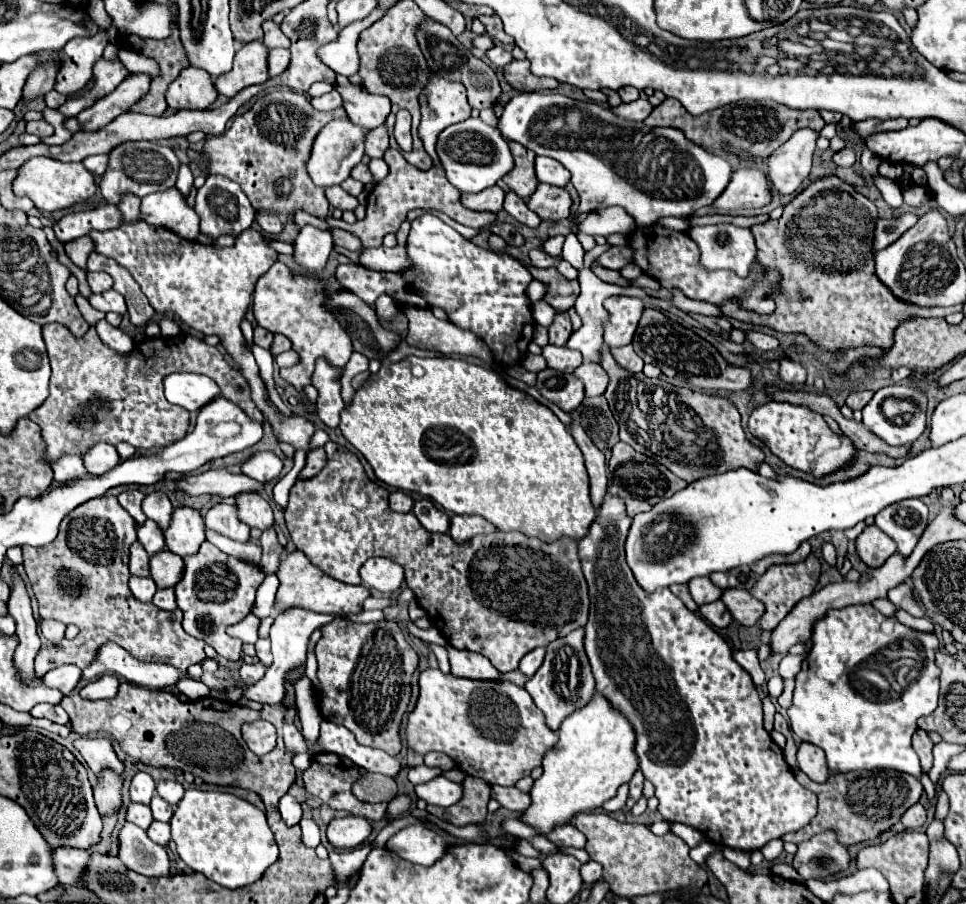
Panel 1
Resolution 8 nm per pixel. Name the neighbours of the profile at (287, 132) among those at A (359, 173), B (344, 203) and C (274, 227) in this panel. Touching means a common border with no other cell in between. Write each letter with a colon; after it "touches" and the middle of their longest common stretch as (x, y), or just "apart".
A: apart
B: touches (326, 196)
C: touches (265, 211)

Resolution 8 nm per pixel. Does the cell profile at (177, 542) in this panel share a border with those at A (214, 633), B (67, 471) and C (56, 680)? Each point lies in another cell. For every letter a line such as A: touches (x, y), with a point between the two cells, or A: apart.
A: touches (196, 551)
B: apart
C: apart

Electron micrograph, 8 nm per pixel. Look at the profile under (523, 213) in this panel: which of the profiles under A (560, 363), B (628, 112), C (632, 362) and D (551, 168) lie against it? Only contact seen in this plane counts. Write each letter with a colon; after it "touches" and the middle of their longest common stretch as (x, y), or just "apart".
A: apart
B: apart
C: apart
D: apart

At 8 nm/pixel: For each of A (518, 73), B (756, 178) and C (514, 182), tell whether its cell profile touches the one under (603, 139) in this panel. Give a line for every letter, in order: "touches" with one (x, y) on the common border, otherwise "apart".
A: touches (538, 91)
B: touches (723, 190)
C: touches (523, 146)

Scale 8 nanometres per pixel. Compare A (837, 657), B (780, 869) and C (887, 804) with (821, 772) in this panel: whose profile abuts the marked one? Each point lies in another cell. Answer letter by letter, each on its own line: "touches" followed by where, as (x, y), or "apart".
A: touches (823, 753)
B: apart
C: touches (813, 780)

